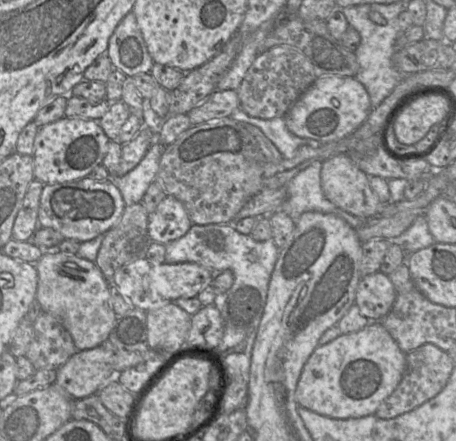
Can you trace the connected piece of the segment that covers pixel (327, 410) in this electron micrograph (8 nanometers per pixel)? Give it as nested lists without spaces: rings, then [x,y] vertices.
[[[380,322],[341,334],[331,342],[317,346],[303,366],[295,400],[300,407],[336,418],[359,418],[373,415],[394,391],[406,368],[406,353]]]

